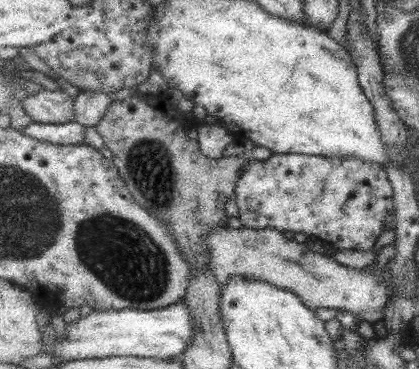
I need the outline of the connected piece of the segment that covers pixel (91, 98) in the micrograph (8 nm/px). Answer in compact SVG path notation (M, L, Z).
M83 91L75 100L74 121L90 127L97 126L108 107L112 105L112 93L106 91Z

